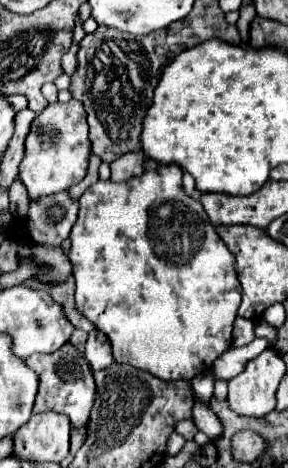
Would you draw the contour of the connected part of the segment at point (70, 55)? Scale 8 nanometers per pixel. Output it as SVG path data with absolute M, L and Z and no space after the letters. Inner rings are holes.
M71 44L71 48L67 50L67 54L61 58L61 66L63 66L63 72L65 74L73 74L75 68L77 68L77 50L79 50L79 44Z

